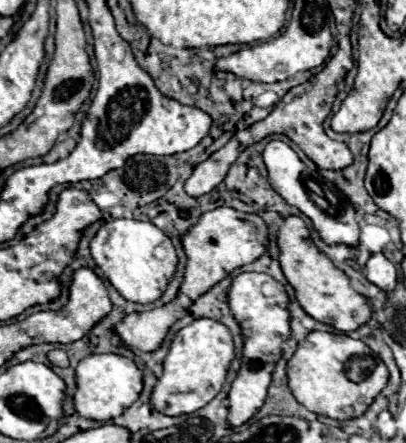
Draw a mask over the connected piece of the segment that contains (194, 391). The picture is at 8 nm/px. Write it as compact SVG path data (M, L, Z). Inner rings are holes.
M200 318L198 322L188 324L172 340L168 356L164 360L164 374L150 396L152 406L166 416L192 414L200 410L222 390L234 356L236 350L232 334L222 322L212 318Z

